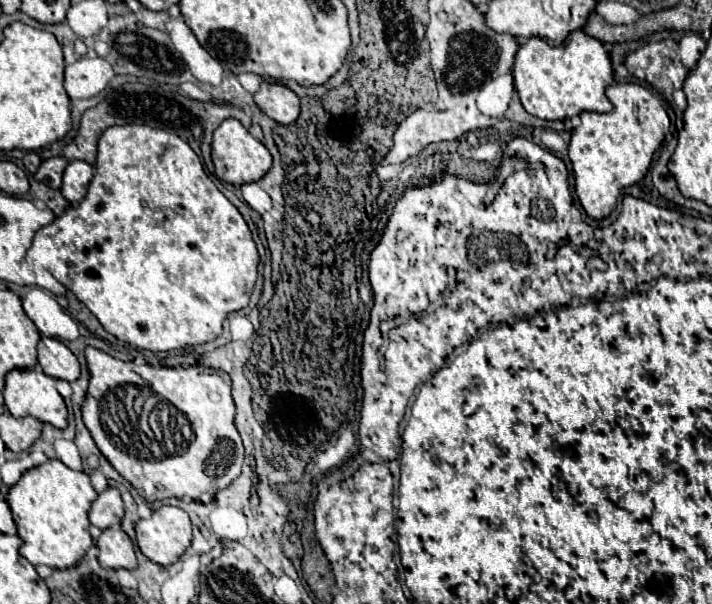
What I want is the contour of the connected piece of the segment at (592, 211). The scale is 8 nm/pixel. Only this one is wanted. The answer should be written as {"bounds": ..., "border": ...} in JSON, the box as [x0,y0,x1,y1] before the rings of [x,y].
{"bounds":[569,82,669,218],"border":[[[621,82],[607,88],[607,98],[615,106],[611,114],[581,112],[581,124],[573,130],[569,142],[569,160],[575,176],[575,194],[589,218],[607,218],[617,204],[623,188],[637,184],[649,170],[655,150],[669,130],[669,116],[649,88]]]}

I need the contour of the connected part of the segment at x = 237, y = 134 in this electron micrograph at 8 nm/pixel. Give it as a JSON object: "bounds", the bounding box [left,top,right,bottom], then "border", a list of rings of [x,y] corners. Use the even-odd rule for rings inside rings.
{"bounds":[211,118,273,186],"border":[[[233,118],[225,120],[215,130],[211,158],[213,158],[213,164],[215,164],[217,178],[221,178],[221,180],[225,180],[233,186],[241,186],[241,184],[247,184],[247,182],[257,182],[273,166],[273,158],[269,154],[269,150],[259,140],[255,140],[239,120],[233,120]]]}

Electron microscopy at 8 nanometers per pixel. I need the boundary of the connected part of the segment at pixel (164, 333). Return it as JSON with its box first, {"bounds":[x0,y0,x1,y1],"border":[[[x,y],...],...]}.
{"bounds":[27,124,259,352],"border":[[[127,124],[127,126],[113,126],[103,132],[103,136],[99,138],[99,154],[97,154],[95,168],[97,170],[89,184],[89,192],[85,196],[85,200],[79,202],[77,206],[71,206],[69,210],[65,210],[65,214],[55,218],[51,224],[43,226],[35,234],[27,256],[37,260],[67,290],[71,290],[97,316],[97,320],[109,334],[113,334],[115,338],[119,338],[135,348],[149,350],[149,352],[169,352],[169,350],[181,350],[187,346],[199,346],[199,344],[211,342],[217,336],[221,336],[223,320],[227,318],[227,314],[233,310],[241,310],[249,304],[249,298],[251,298],[251,292],[253,292],[255,280],[257,280],[259,252],[251,238],[251,230],[249,230],[247,222],[243,220],[239,210],[223,196],[223,192],[213,184],[213,180],[205,174],[199,156],[191,150],[191,146],[185,140],[181,140],[179,136],[175,136],[171,132],[151,128],[145,124],[141,124],[141,126]]]}

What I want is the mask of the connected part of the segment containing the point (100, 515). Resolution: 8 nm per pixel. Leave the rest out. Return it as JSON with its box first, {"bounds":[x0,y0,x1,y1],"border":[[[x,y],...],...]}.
{"bounds":[89,488,125,530],"border":[[[107,488],[93,502],[93,506],[89,510],[89,520],[99,530],[105,530],[105,528],[117,526],[121,522],[123,514],[125,514],[125,510],[123,510],[123,500],[121,500],[119,490]]]}

